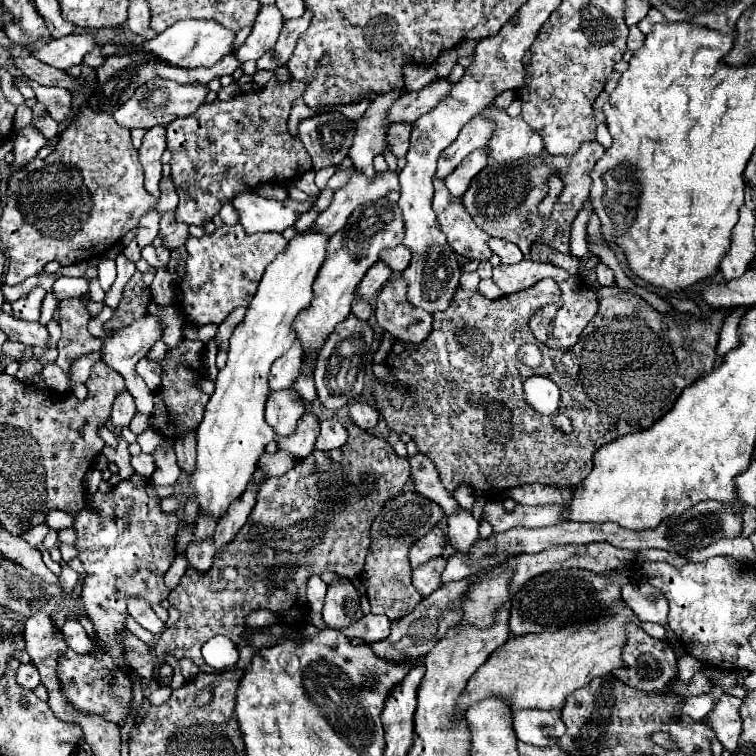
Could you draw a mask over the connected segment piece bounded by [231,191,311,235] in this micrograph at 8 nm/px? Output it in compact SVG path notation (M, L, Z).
M253 191L237 195L231 203L239 211L239 223L249 235L263 231L281 233L283 229L291 227L297 221L297 217L309 211L311 207L309 203L299 203L293 199L285 199L285 201L263 199Z

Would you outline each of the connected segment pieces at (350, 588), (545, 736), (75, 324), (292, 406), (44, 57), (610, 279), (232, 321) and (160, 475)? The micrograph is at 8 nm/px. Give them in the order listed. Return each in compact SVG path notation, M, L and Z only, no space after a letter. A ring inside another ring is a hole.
M335 583L329 585L325 607L323 607L323 621L331 629L345 629L363 617L359 605L359 593L353 583Z
M521 709L513 715L513 729L519 741L539 747L551 747L561 735L565 735L561 711Z
M71 297L71 299L63 299L59 303L61 309L61 339L59 339L59 357L57 357L57 365L63 369L63 373L69 373L71 363L87 353L99 351L101 349L101 339L91 337L87 331L87 323L91 319L91 315L87 313L83 299L79 297Z
M293 389L269 391L265 403L265 419L275 429L275 433L279 433L279 437L293 433L295 423L303 413L305 405L297 397L297 391Z
M71 33L67 37L51 41L45 45L45 49L41 49L41 53L35 53L35 57L57 69L69 69L73 65L79 65L83 57L95 49L95 45L97 33Z
M599 263L599 265L595 267L595 275L597 275L597 283L599 283L601 287L613 287L613 285L615 285L615 275L613 275L613 271L611 271L607 265Z
M241 307L241 309L237 309L237 311L233 311L221 325L219 325L219 333L215 335L215 339L217 339L217 343L219 343L219 349L227 349L229 347L229 337L231 337L231 333L235 331L235 327L243 321L243 317L245 317L245 307Z
M157 447L153 451L153 455L157 457L157 469L155 469L151 481L155 485L175 485L179 475L181 475L181 469L177 465L175 453L165 453L165 449Z

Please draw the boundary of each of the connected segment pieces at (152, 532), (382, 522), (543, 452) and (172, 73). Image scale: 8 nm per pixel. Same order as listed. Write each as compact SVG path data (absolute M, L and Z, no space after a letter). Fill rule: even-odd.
M141 475L119 481L109 493L93 493L89 505L75 517L75 549L87 573L81 601L95 627L95 637L91 639L95 649L87 655L67 649L57 659L61 693L73 709L81 713L95 713L119 727L123 727L127 717L131 717L133 681L131 667L127 665L123 651L123 639L127 633L125 621L129 617L127 599L145 599L149 605L157 605L167 599L169 589L163 583L163 575L177 555L177 525L177 515L163 513L159 509L159 497L153 483Z
M403 491L397 497L389 499L371 525L371 547L363 565L361 583L367 589L367 599L371 603L371 611L377 615L387 615L391 621L401 619L423 599L421 593L411 583L411 565L409 565L409 549L421 539L433 525L437 525L443 517L443 509L413 491Z
M541 279L529 289L501 295L495 301L459 287L453 305L449 305L447 311L433 313L433 331L423 343L413 345L395 341L393 351L387 357L387 367L395 373L399 387L375 381L375 401L387 425L397 433L411 435L419 453L437 465L441 483L449 493L461 485L469 485L479 497L499 501L499 493L527 483L575 489L591 473L597 449L627 433L649 429L655 421L665 417L669 409L673 409L685 387L693 385L715 367L715 347L729 313L717 311L707 319L681 313L683 321L677 323L675 315L659 313L639 295L631 295L629 311L623 297L599 299L599 311L589 321L579 341L571 349L543 349L545 365L529 369L517 359L517 349L523 343L537 343L531 333L529 319L543 305L550 304L552 300L557 303L557 295L561 295L561 291L553 279ZM529 375L553 377L553 383L561 389L559 411L567 413L573 421L571 433L561 433L553 427L553 415L541 415L525 403L523 381Z
M125 47L109 57L105 57L103 65L95 69L95 79L97 81L97 87L91 91L91 95L83 101L83 105L87 105L91 111L95 113L109 113L113 115L141 85L145 85L147 81L155 79L155 77L165 77L165 79L173 79L181 85L193 85L193 83L201 83L201 85L207 85L209 81L221 77L221 75L231 75L235 69L239 67L239 61L235 59L235 55L229 55L225 57L223 61L219 61L217 65L213 65L211 69L209 67L197 67L197 69L181 69L181 67L175 67L175 65L167 65L165 61L161 61L159 57L155 57L153 53L147 53L143 49L131 49Z

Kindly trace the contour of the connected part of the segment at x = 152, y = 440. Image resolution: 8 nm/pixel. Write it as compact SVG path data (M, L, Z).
M147 429L143 435L137 437L137 443L141 445L141 451L145 453L151 453L151 449L155 449L159 443L161 443L161 437L153 433L153 429Z

